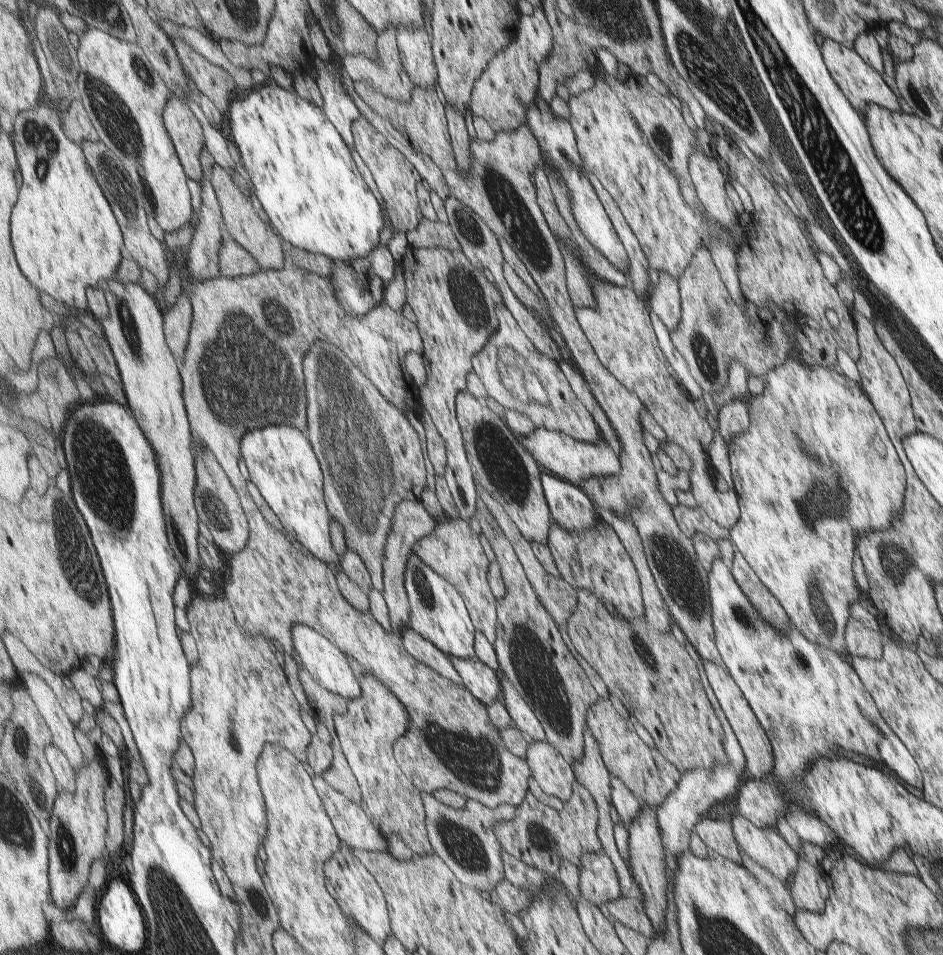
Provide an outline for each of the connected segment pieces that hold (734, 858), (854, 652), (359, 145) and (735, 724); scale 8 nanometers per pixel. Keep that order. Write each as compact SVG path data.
M700 818L694 826L694 832L708 850L731 862L740 862L740 854L729 821Z
M849 617L844 626L844 641L848 657L864 657L875 661L881 658L883 642L880 637L853 617Z
M363 116L353 124L353 146L370 171L371 177L378 182L384 198L384 209L387 210L393 230L400 230L405 235L409 231L417 230L424 219L417 198L417 184L423 182L423 178L417 167Z
M702 661L702 667L704 668L705 680L707 680L709 686L712 688L724 717L727 719L741 747L746 762L745 769L751 774L752 779L763 778L764 774L772 770L772 750L765 731L761 728L757 717L753 714L751 707L723 664L718 665L712 662Z

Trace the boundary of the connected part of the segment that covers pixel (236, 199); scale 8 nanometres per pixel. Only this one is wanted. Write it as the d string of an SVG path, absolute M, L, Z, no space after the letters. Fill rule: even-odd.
M221 165L213 167L210 180L213 183L217 198L221 203L222 215L224 216L225 230L243 247L258 260L261 268L279 270L286 263L286 254L283 253L281 245L281 235L277 232L273 224L267 224L261 220L257 214L253 202L245 196L235 182L233 175Z

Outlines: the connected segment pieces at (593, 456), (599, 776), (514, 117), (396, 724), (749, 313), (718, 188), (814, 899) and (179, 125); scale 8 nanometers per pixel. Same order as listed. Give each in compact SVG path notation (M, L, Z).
M537 428L529 436L522 436L519 439L534 456L543 472L557 475L578 487L586 478L591 478L591 476L615 476L620 469L618 454L613 452L613 449L608 446L601 434L600 441L593 444L577 440L561 431Z
M586 728L586 733L584 736L586 747L585 747L585 756L583 760L576 764L574 773L577 777L577 782L581 783L587 790L590 790L594 796L594 799L598 803L599 809L599 826L598 826L598 837L599 842L602 846L603 852L609 857L609 860L613 862L613 866L615 866L615 872L617 872L617 878L619 878L619 886L621 886L621 892L623 892L624 896L627 892L629 892L629 888L633 886L633 881L628 872L627 866L625 866L625 862L621 859L617 848L615 847L615 842L613 841L613 825L614 825L614 817L612 812L612 804L611 797L609 796L609 792L611 792L611 788L609 787L609 773L603 764L600 752L599 745L596 741L596 738L589 733L589 730Z
M544 7L531 16L520 15L511 44L489 63L474 84L472 114L484 118L494 132L515 132L529 120L526 110L538 105L539 66L554 52L554 29Z
M367 672L360 677L363 687L363 696L360 699L345 700L342 709L336 713L334 717L336 729L342 742L342 747L349 764L358 778L363 800L361 806L363 810L373 819L386 838L394 832L403 837L403 840L414 850L415 855L433 854L434 846L431 844L430 835L426 825L426 808L422 793L415 783L403 772L398 759L395 756L395 743L404 734L407 734L411 726L410 714L406 706L401 702L400 698L382 681L374 678Z
M701 245L693 253L690 263L678 278L678 291L680 292L682 315L678 325L672 332L669 332L670 340L683 360L685 360L691 376L703 392L708 392L712 396L716 392L720 392L721 388L728 383L728 366L732 361L742 364L748 376L757 376L757 378L763 380L763 376L773 367L785 363L789 359L787 356L789 351L795 349L795 330L793 331L793 338L791 338L787 334L787 332L791 331L783 329L783 321L786 319L793 321L794 328L797 328L795 318L787 317L785 311L777 308L775 303L769 301L765 305L745 300L742 304L743 309L738 307L725 288L710 257L710 252L704 245Z
M700 151L689 155L688 170L691 180L700 187L703 207L711 218L722 225L737 223L733 204L725 195L726 174L715 159L708 159Z
M800 858L795 874L787 885L795 908L812 913L820 913L824 909L824 900L828 896L829 882L823 871Z
M174 93L168 100L164 117L186 173L195 182L201 182L205 178L201 166L201 152L206 148L203 125L191 113L185 100Z

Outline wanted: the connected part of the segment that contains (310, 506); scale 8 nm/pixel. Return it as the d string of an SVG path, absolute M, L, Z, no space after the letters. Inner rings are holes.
M291 425L268 426L248 431L241 438L250 480L293 539L323 562L341 563L330 529L333 518L326 503L324 472L311 441Z

